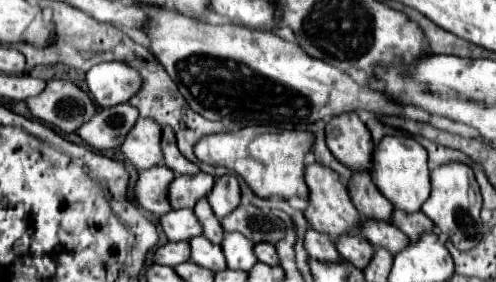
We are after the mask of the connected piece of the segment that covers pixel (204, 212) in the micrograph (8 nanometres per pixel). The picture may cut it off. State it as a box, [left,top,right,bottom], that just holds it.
[194,198,224,244]

